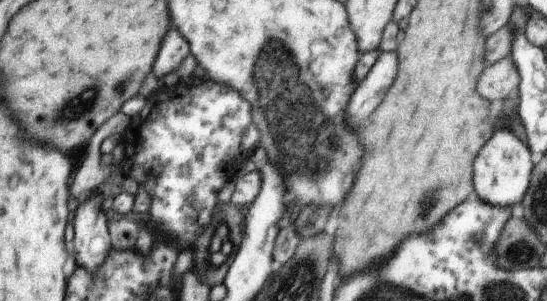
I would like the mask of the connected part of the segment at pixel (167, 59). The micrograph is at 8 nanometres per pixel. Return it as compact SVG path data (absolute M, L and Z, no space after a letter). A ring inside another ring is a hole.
M171 30L171 34L167 34L162 42L158 61L155 62L155 77L161 80L163 76L177 70L189 53L190 43L187 38L182 33L179 34L177 30Z

